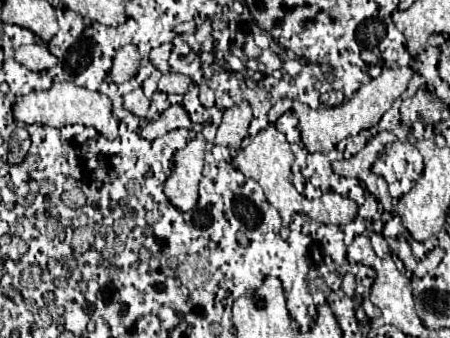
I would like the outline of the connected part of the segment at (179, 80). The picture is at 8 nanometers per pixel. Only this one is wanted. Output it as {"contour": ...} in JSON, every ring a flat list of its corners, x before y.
{"contour":[[169,68,160,70,163,72,162,78,158,83,158,89,168,95,184,95,188,91,191,79,188,76,180,75,170,71]]}

